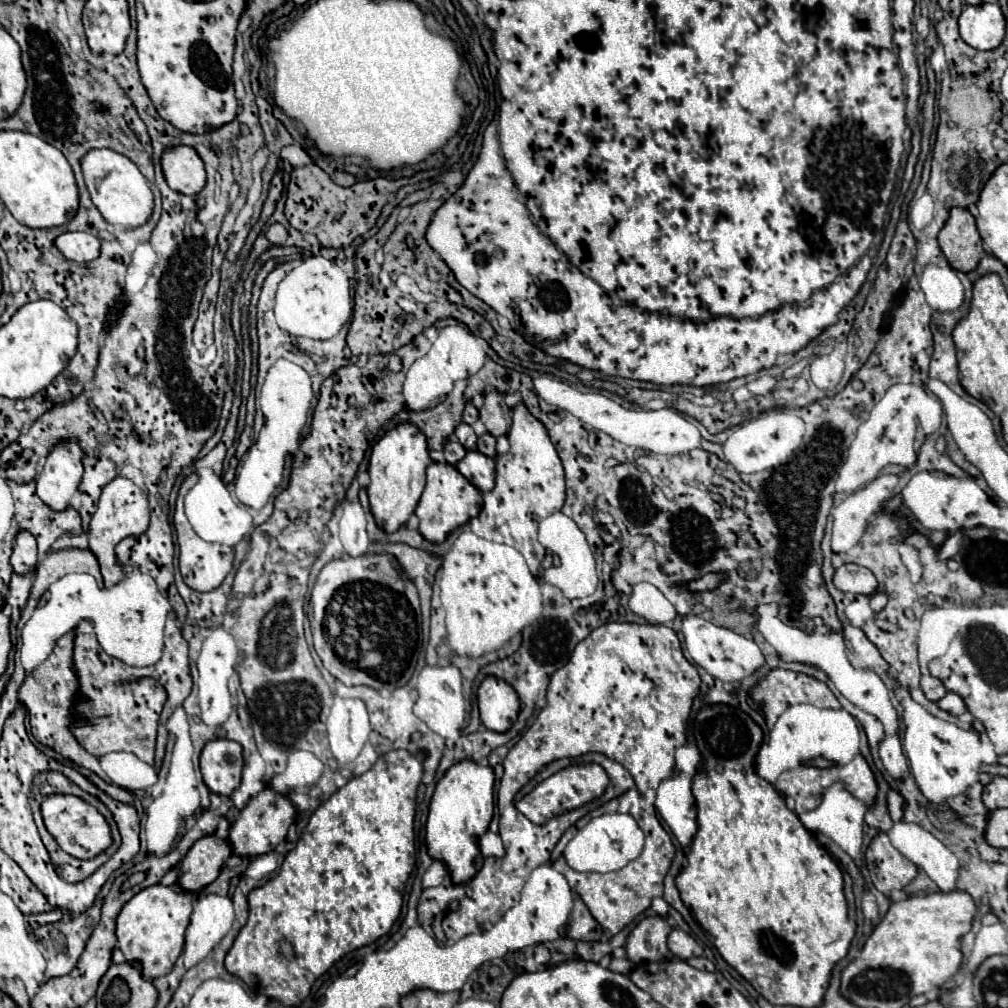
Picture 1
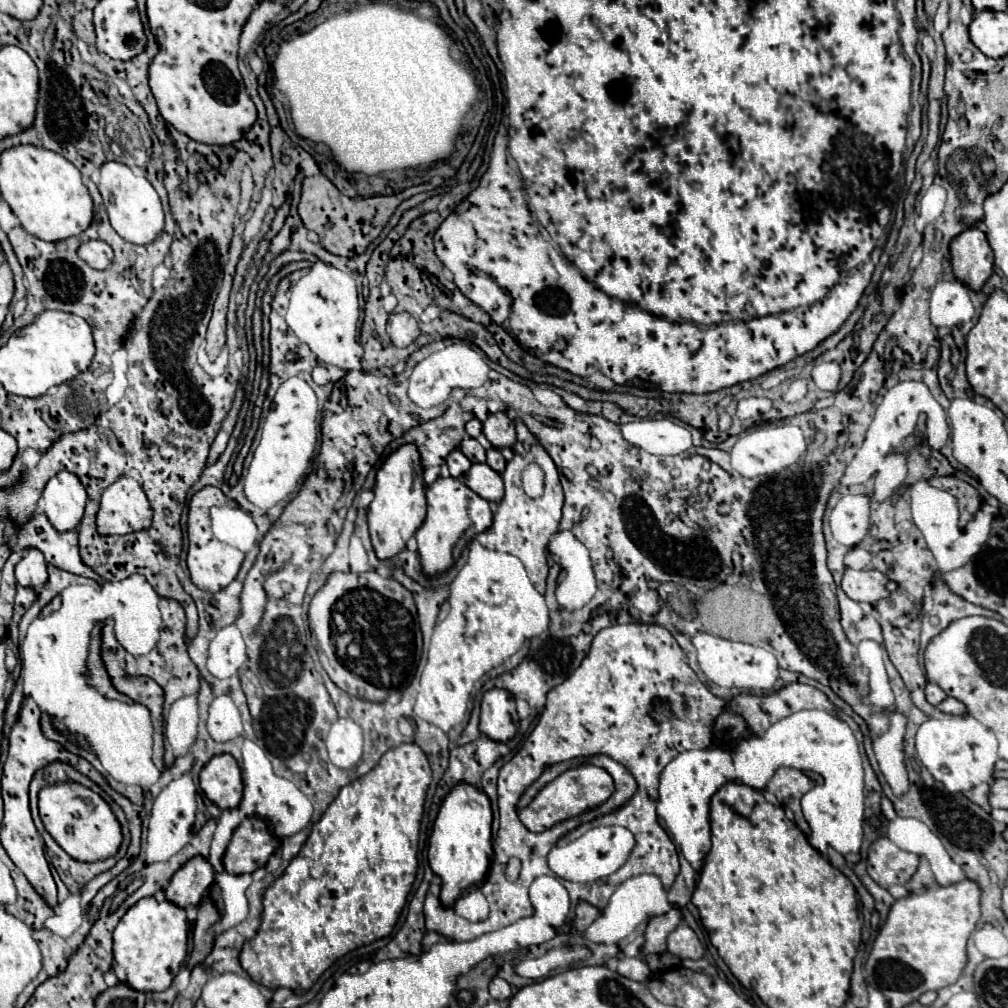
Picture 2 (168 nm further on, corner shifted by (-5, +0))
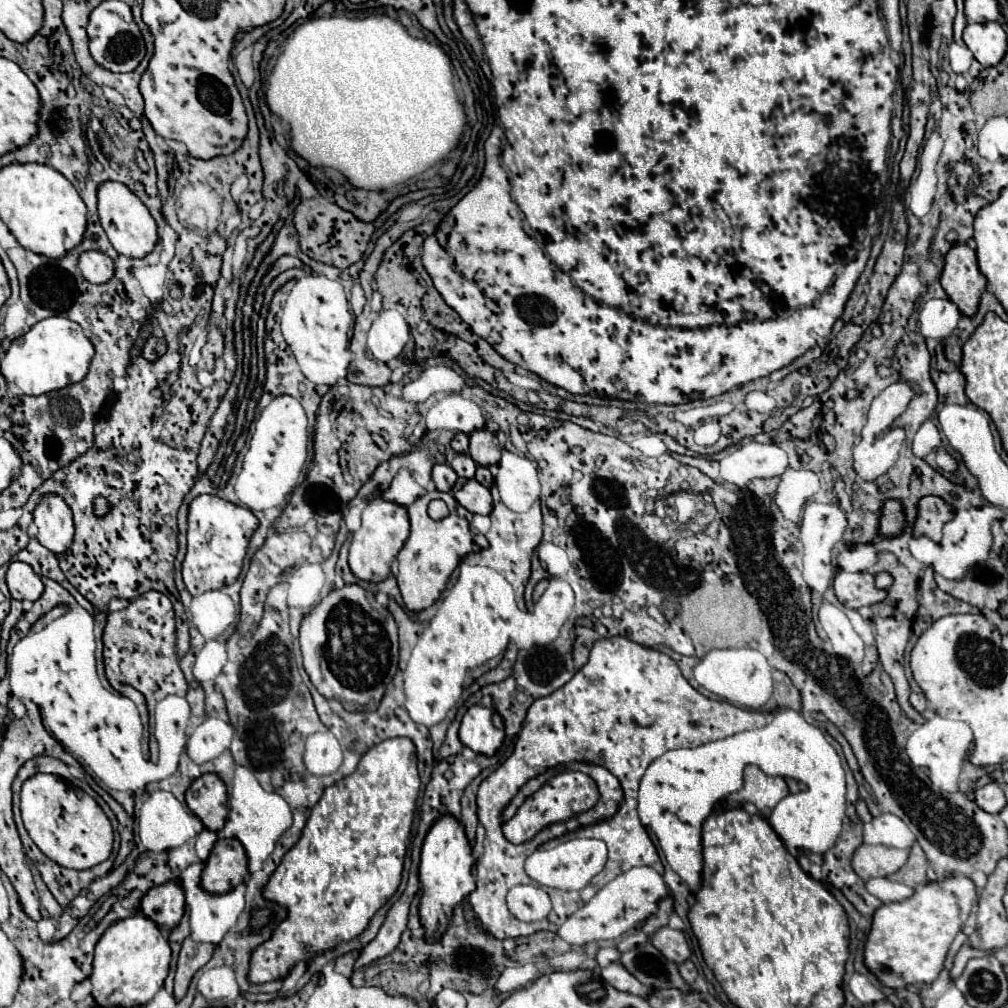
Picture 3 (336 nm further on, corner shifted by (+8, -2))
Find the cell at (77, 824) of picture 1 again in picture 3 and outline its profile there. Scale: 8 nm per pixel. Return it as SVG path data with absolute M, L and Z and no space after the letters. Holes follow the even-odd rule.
M35 774L21 788L23 824L39 850L59 866L85 870L107 860L113 848L113 828L101 806L83 790L53 774Z

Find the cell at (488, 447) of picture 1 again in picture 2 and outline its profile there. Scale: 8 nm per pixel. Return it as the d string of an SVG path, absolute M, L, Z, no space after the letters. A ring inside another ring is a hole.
M490 448L488 452L486 452L486 464L492 468L492 470L496 470L496 472L504 472L504 466L506 466L506 460L502 458L502 454L500 454L500 450L496 450L496 448Z

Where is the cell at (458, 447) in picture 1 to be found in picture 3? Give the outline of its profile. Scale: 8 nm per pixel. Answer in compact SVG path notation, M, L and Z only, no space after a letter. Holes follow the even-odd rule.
M435 464L433 466L433 482L437 486L437 490L441 492L449 492L451 486L455 484L457 474L449 464Z

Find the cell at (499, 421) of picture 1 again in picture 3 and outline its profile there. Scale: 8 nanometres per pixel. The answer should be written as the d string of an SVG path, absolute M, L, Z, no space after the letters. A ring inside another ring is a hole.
M487 428L475 430L469 436L469 440L471 440L469 454L477 464L491 466L491 464L499 462L501 454L503 454L503 448L501 448L501 442L497 440L497 436L491 430L487 430Z

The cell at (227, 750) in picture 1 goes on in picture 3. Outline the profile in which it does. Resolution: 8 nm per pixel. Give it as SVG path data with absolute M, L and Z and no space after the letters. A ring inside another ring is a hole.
M209 772L193 780L185 794L187 806L195 816L199 816L205 824L205 828L219 832L223 828L223 822L227 818L227 788L223 780Z

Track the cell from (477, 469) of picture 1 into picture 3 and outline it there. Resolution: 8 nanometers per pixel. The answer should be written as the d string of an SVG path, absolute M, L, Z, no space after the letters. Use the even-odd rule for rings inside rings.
M459 478L451 490L455 500L465 506L473 514L489 514L491 512L491 492L487 486L479 484L475 478Z

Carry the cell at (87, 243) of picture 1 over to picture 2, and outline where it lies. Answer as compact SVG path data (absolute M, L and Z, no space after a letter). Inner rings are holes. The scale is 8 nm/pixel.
M88 240L84 244L80 244L78 248L78 256L90 264L92 268L96 270L106 270L110 264L112 264L112 258L114 258L114 252L112 248L102 242L102 240Z

